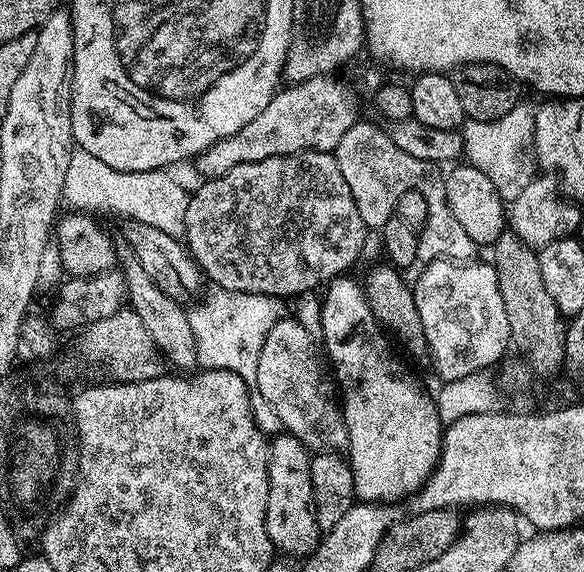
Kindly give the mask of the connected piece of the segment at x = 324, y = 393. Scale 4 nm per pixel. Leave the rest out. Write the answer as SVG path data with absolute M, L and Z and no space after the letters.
M283 318L272 326L263 349L260 350L260 360L257 363L257 378L254 381L255 389L270 404L273 415L279 425L291 436L300 440L311 450L345 451L349 447L347 438L347 424L344 422L340 403L340 394L337 390L337 381L333 376L333 369L321 343L308 332L300 323Z

